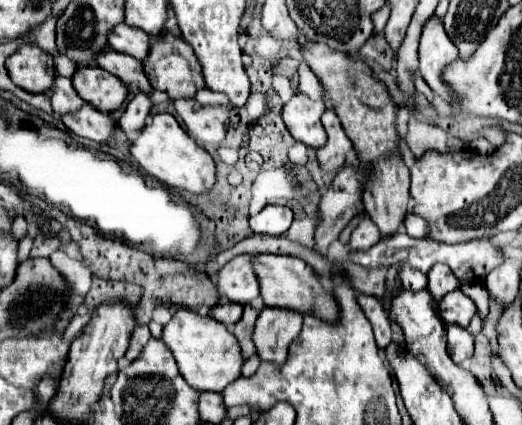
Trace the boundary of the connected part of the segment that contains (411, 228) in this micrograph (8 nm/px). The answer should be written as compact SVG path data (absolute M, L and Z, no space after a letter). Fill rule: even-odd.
M413 210L407 212L405 216L405 228L407 228L407 234L411 238L423 238L423 236L429 236L429 224L425 218L421 218L419 214L415 214Z

